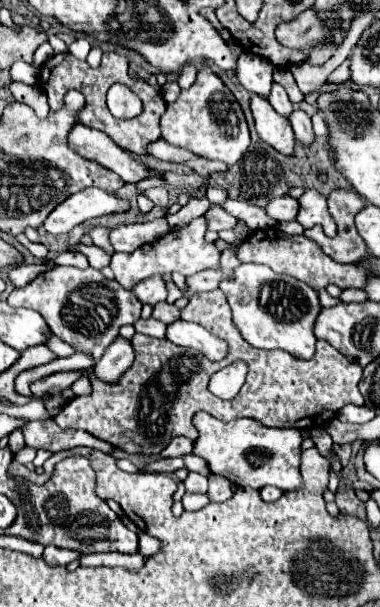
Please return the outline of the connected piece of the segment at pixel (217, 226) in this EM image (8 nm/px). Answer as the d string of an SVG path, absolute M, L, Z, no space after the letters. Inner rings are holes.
M214 205L206 211L204 215L208 219L208 229L214 229L214 231L222 231L222 229L234 229L238 219L234 219L232 215L228 215L224 209L220 209L220 205Z

